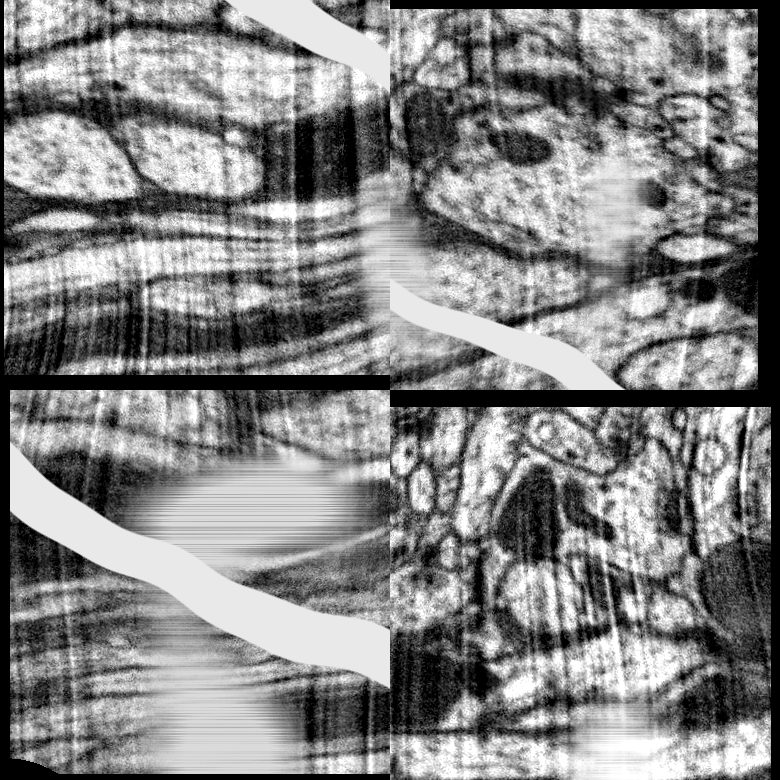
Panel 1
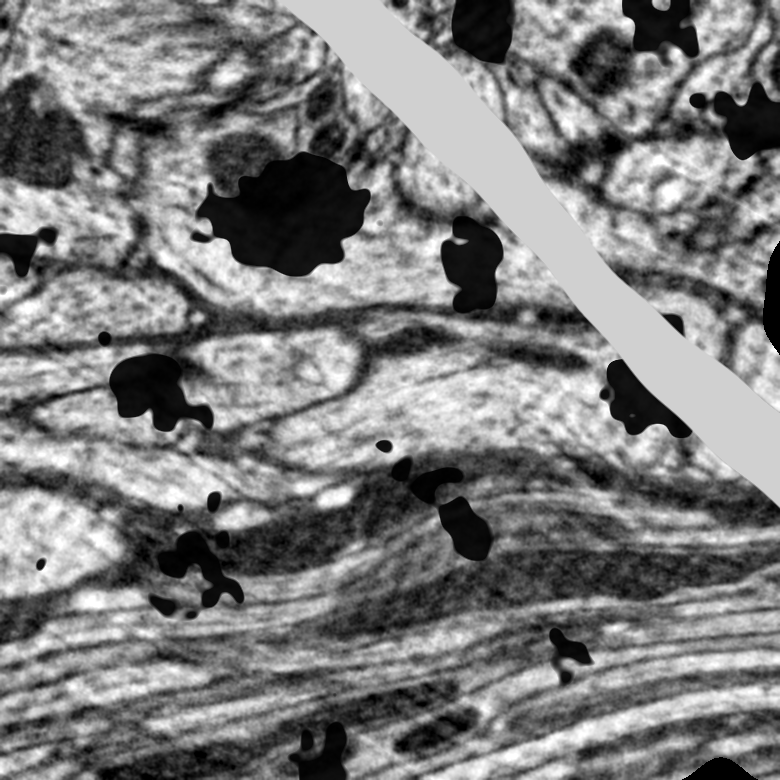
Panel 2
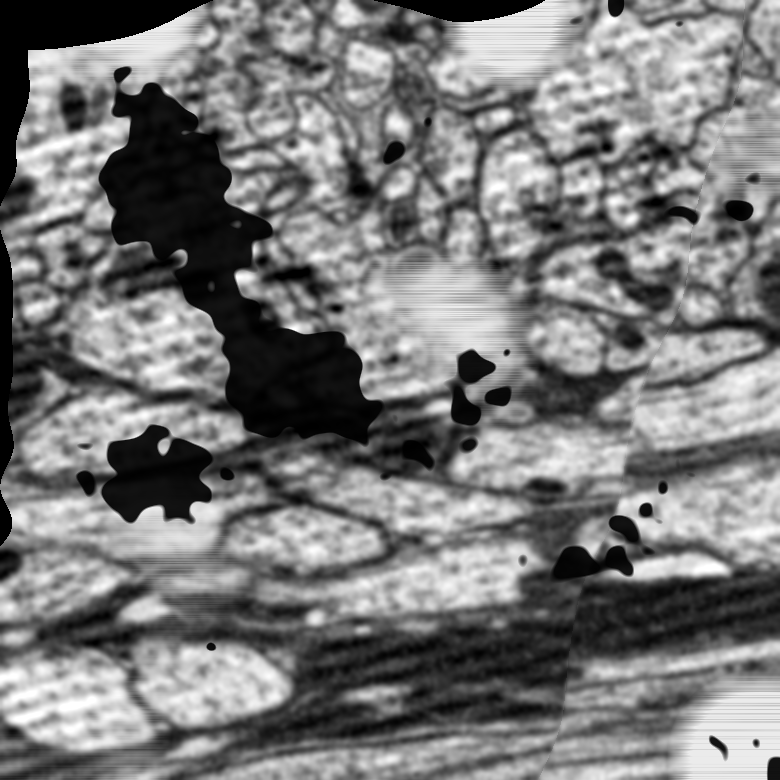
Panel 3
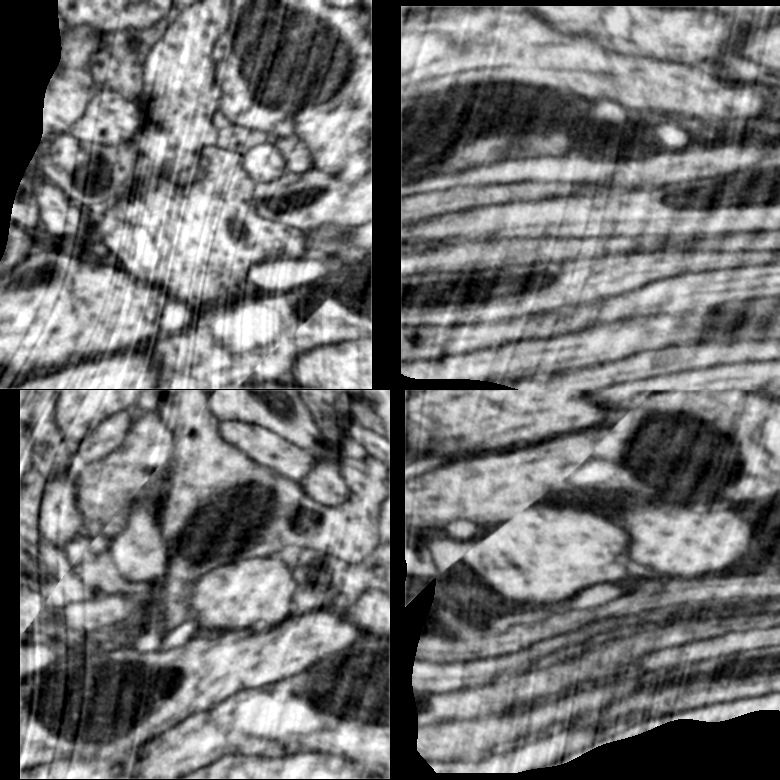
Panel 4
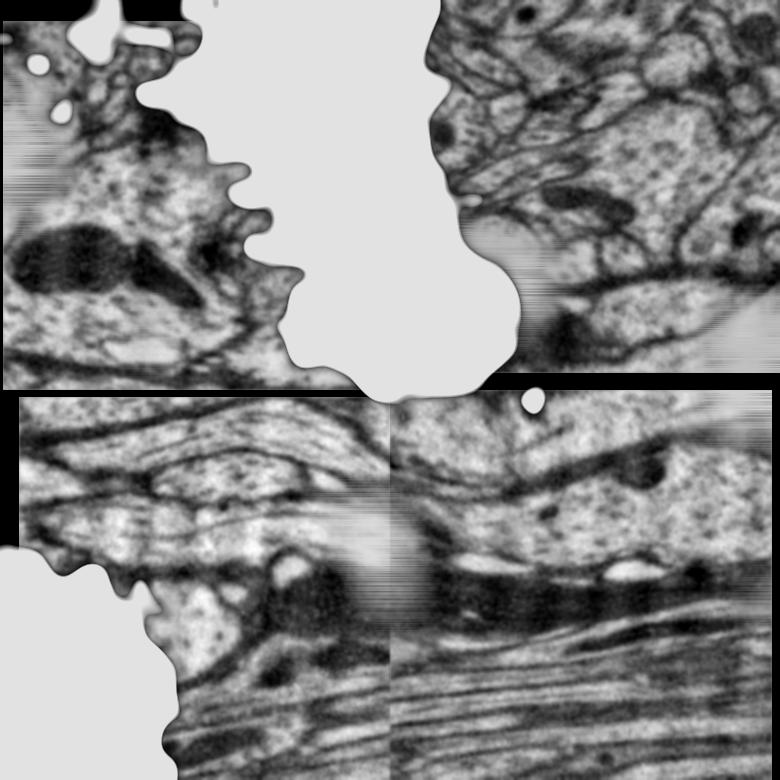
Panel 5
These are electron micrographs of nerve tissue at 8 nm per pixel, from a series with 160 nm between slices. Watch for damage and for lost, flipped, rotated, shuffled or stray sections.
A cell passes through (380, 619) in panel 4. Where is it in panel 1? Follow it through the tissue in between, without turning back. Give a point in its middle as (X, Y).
(670, 614)

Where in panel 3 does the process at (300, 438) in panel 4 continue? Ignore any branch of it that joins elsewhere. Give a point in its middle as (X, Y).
(624, 84)

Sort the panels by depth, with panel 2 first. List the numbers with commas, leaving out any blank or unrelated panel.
2, 5, 3, 1, 4

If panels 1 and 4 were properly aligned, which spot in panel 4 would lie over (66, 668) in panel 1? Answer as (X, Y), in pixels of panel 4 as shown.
(528, 262)

